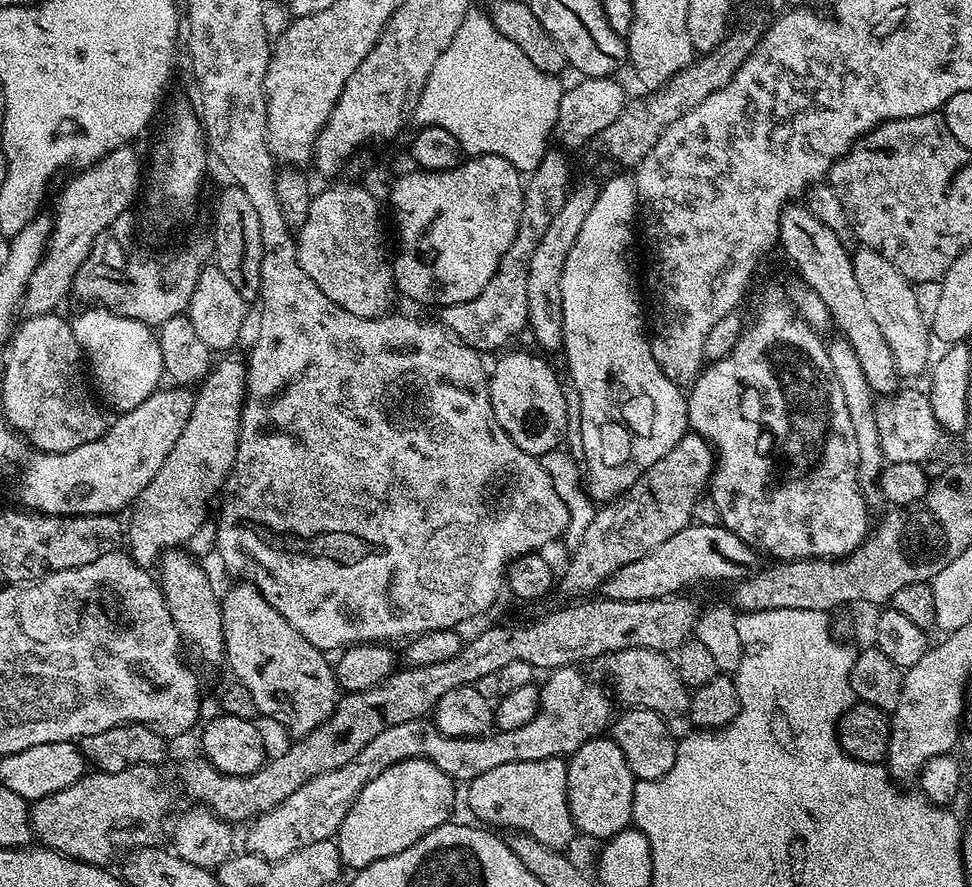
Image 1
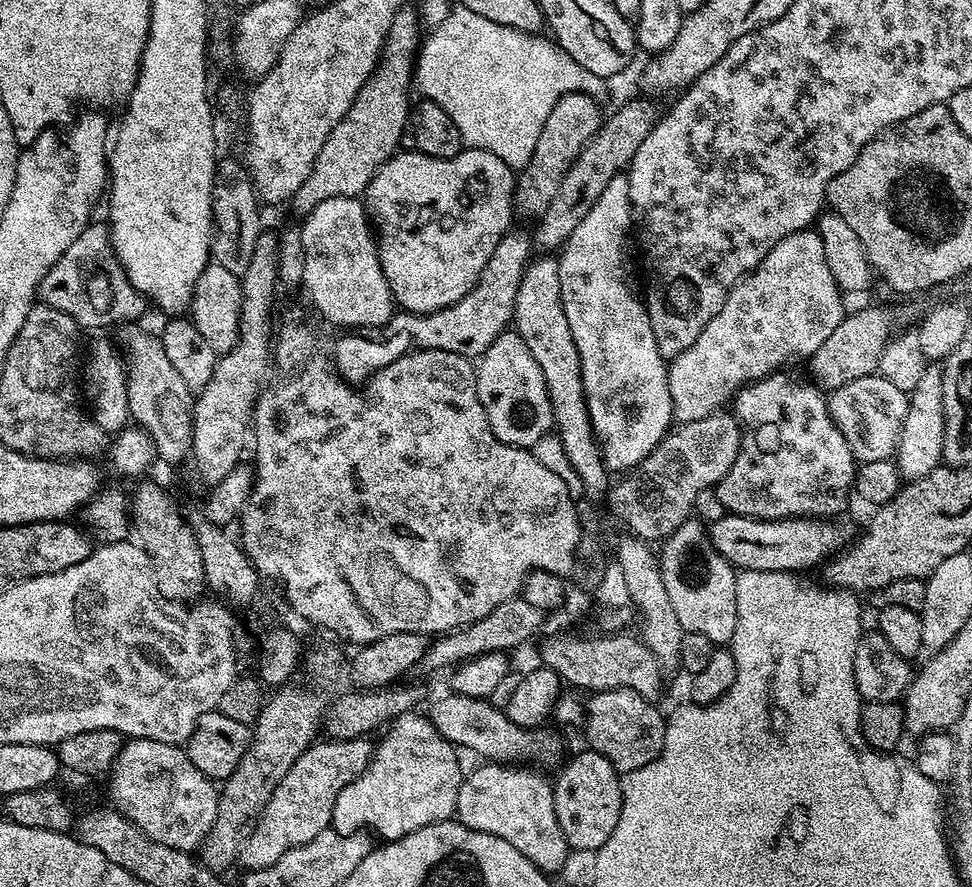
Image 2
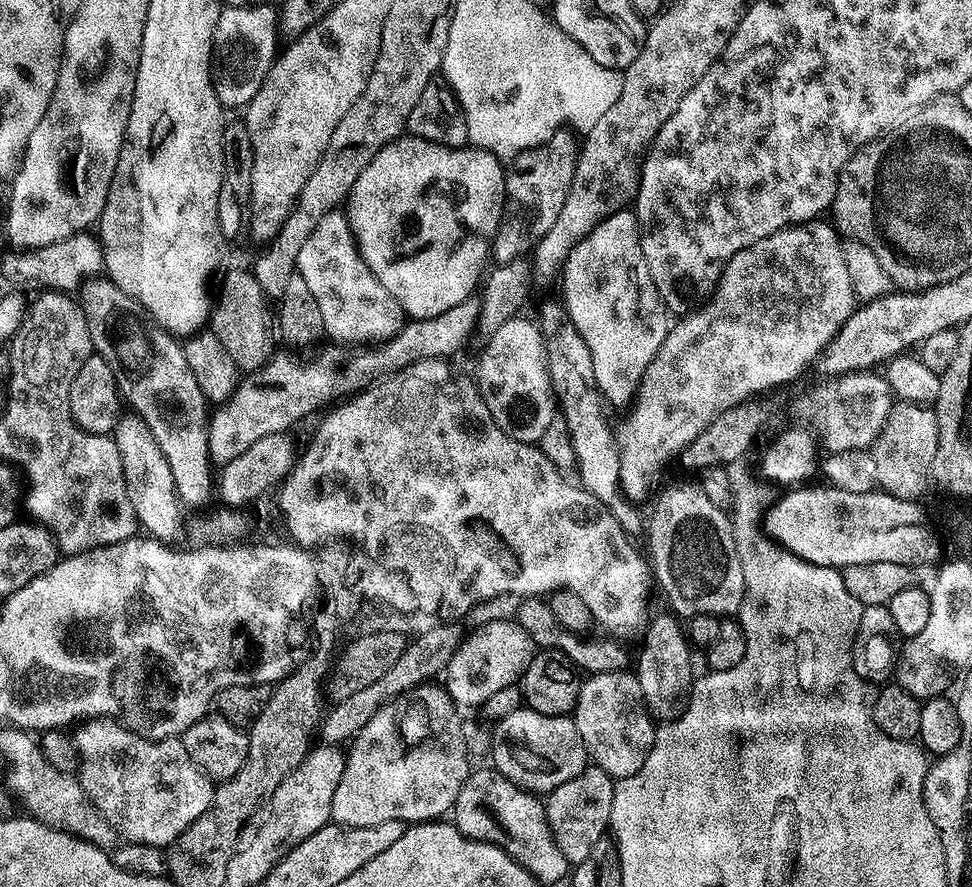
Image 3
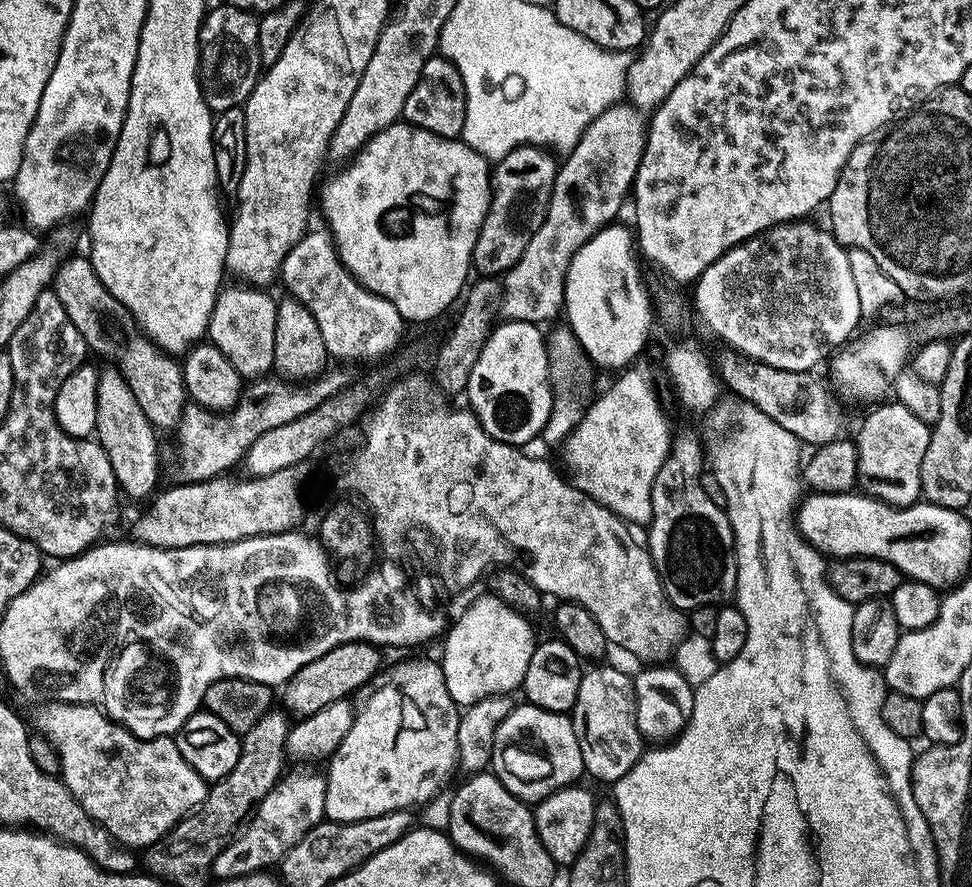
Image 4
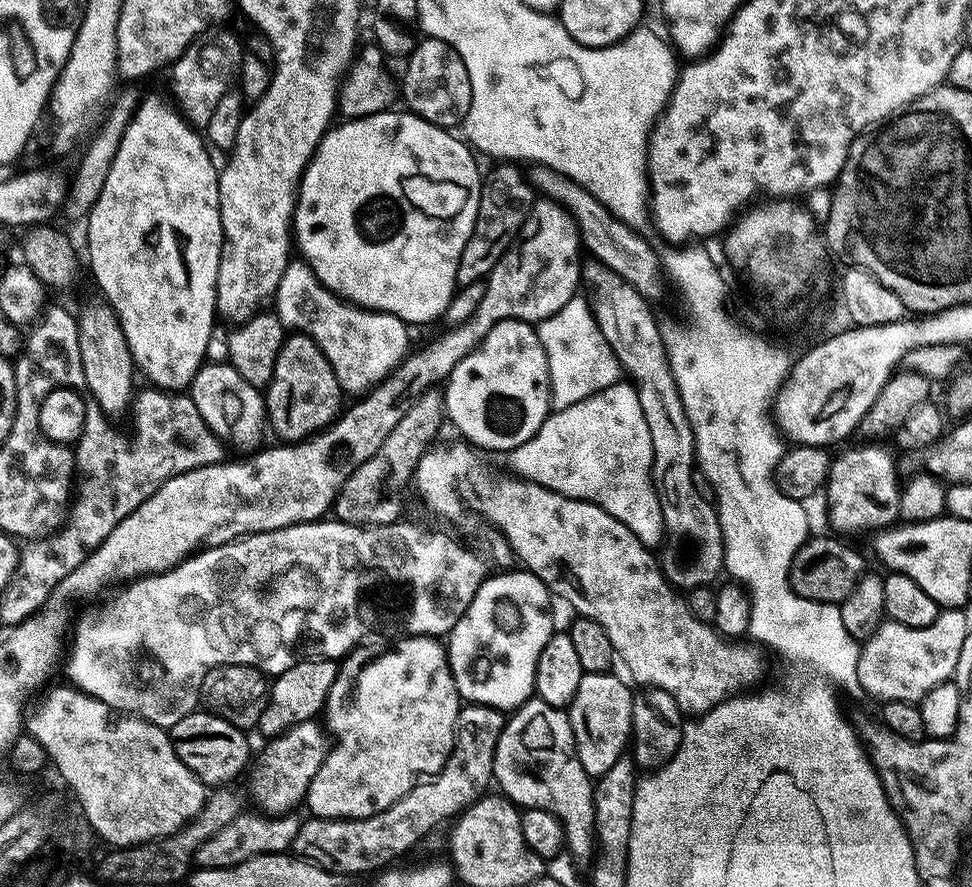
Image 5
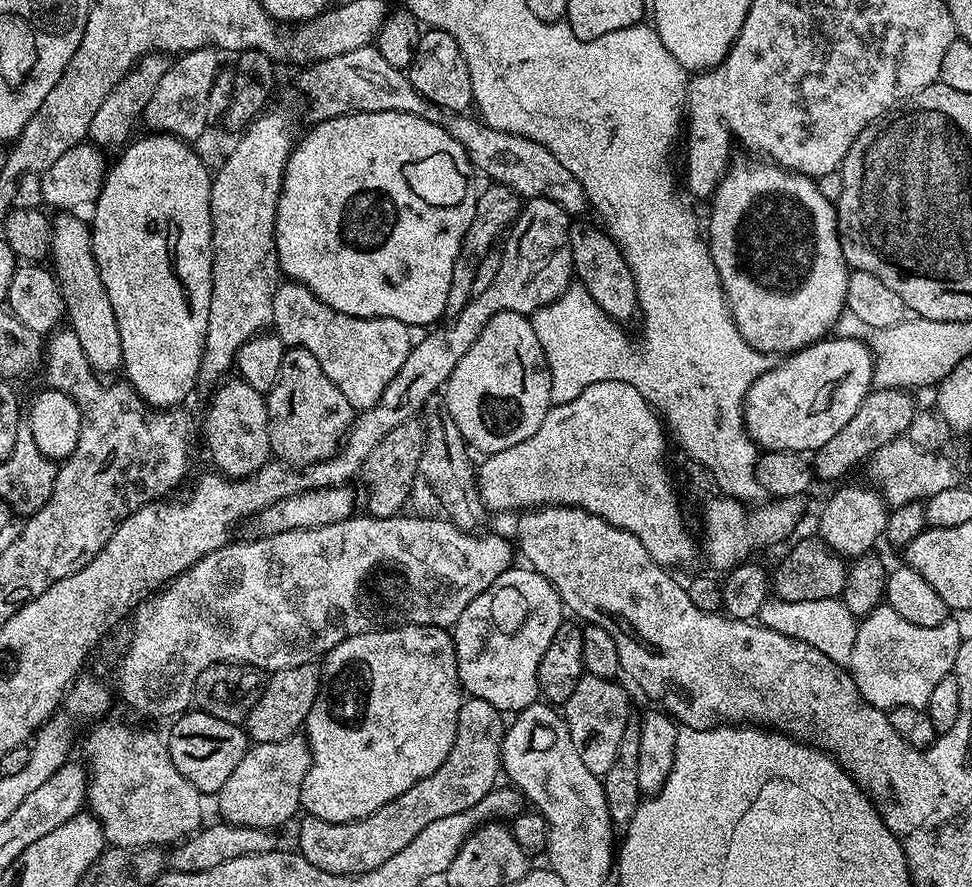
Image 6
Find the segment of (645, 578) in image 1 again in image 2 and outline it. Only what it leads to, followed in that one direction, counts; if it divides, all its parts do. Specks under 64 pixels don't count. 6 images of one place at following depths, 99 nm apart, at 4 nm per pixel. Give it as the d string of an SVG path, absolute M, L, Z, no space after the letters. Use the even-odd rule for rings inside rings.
M724 515L710 524L712 544L737 570L749 568L763 572L790 572L804 574L807 568L823 565L833 554L845 547L844 528L840 522L828 518L793 518L790 520L752 520L749 516Z

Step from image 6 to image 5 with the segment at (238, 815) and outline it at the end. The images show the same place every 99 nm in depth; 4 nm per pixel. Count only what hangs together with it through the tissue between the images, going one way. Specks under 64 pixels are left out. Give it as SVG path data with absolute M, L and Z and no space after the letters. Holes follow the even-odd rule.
M316 720L295 724L283 736L273 736L267 741L268 749L260 756L258 768L254 772L253 794L261 804L259 807L268 814L288 814L296 803L303 801L308 794L314 774L324 765L330 751L330 736Z

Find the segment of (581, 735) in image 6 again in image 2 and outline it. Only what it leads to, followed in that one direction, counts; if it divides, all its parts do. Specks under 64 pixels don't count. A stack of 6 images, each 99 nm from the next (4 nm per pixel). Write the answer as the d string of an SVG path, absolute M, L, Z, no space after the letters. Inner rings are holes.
M606 689L587 698L582 731L591 751L610 758L621 774L638 770L658 758L664 745L666 716L655 708L653 701L630 689Z

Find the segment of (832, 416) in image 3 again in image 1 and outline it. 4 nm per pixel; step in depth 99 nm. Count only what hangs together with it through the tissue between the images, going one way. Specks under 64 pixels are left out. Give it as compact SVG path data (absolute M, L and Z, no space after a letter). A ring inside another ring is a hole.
M901 387L895 394L881 399L875 405L875 410L878 438L882 442L887 463L908 462L923 465L931 456L939 454L940 443L946 437L946 432L938 418L934 418L934 410L921 389L919 392L916 388Z

